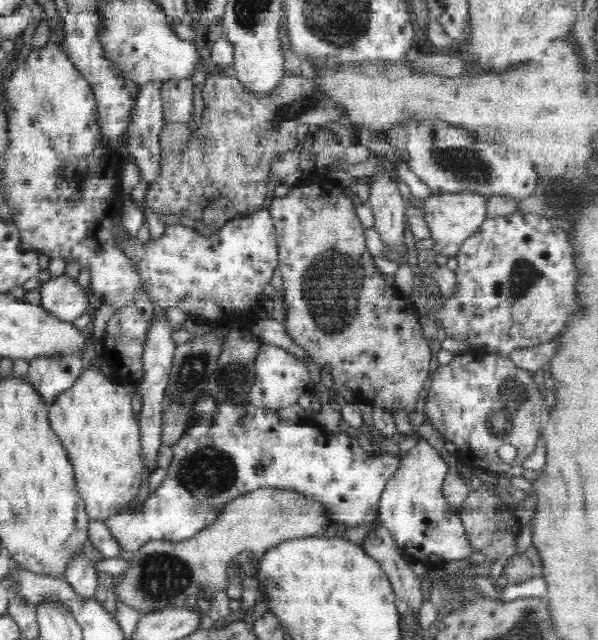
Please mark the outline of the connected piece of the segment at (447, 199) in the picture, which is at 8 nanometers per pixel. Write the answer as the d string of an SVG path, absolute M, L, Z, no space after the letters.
M450 192L445 194L432 194L424 200L422 208L424 219L430 228L430 238L434 240L432 249L438 255L454 257L460 245L468 239L486 219L486 203L489 199L478 192Z

